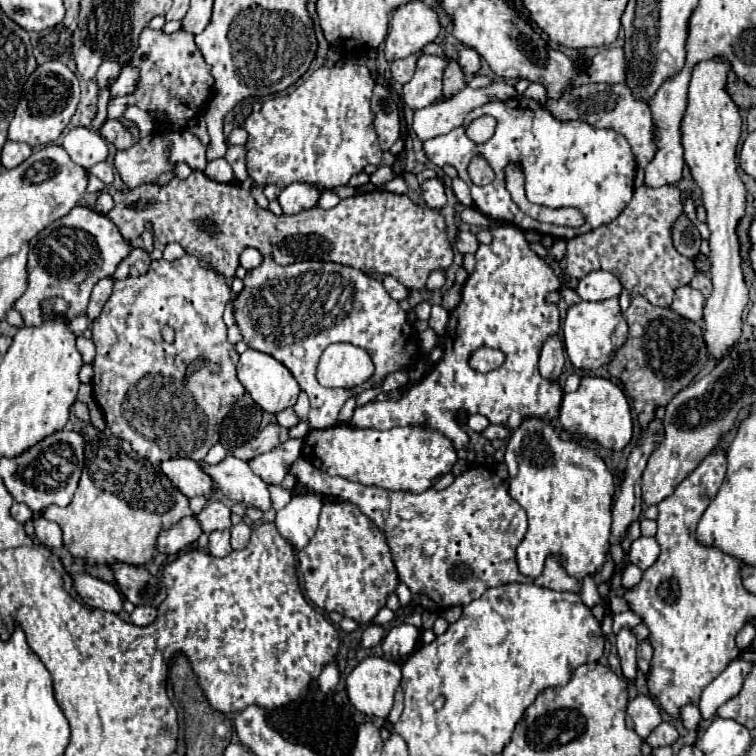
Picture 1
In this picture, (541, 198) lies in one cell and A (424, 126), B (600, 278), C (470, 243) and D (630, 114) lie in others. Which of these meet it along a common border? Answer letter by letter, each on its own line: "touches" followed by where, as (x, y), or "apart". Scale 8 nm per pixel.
A: touches (468, 113)
B: apart
C: apart
D: touches (594, 127)

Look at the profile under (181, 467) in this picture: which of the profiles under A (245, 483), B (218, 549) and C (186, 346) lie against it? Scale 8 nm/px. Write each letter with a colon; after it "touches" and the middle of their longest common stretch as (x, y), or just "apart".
A: touches (206, 473)
B: apart
C: touches (181, 457)

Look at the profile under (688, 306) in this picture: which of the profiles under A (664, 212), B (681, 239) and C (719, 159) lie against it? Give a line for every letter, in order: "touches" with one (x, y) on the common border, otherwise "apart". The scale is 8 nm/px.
A: touches (674, 291)
B: apart
C: touches (702, 309)

